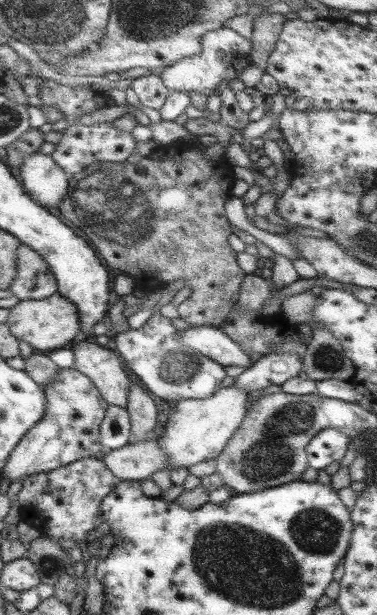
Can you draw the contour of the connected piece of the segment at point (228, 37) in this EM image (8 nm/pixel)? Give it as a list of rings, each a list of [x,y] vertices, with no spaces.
[[[221,26],[215,31],[208,31],[201,36],[201,52],[194,56],[179,59],[171,65],[161,68],[159,77],[168,91],[185,94],[201,93],[209,96],[221,82],[239,80],[239,74],[250,64],[248,55],[251,51],[249,39],[237,34],[230,28]]]

